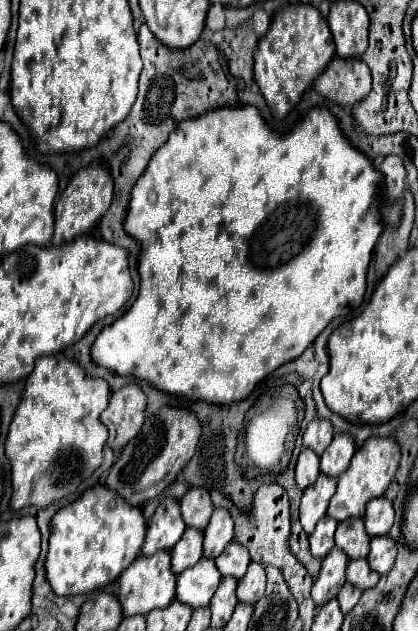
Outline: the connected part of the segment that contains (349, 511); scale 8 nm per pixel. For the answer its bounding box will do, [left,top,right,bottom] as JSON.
[327,438,401,522]

